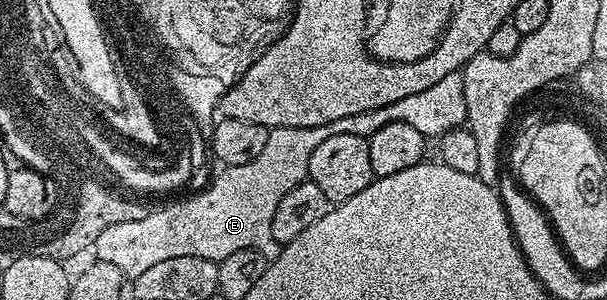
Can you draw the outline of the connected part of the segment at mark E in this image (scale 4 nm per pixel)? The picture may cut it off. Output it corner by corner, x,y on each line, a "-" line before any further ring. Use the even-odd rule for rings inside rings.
460,71
446,73
442,81
430,85
430,89
422,89
422,93
402,97
402,101
394,101
394,105
386,105
382,109
342,117
342,121
313,127
271,128
266,149
262,149
254,161
221,170
221,175
205,191
181,203
152,209
142,221
123,222
104,229
94,246
95,258
118,265
129,280
146,273
146,269
158,265
158,261
170,261
170,257
206,257
219,261
230,257
230,253
238,253
238,249
253,247
271,261
282,250
281,244
274,241
274,233
270,233
274,209
278,209
278,201
282,201
290,189
308,179
310,153
314,153
326,137
338,137
338,133
367,137
378,133
382,125
390,125
390,121
402,121
426,137
441,137
451,130
463,128
468,122
463,74

